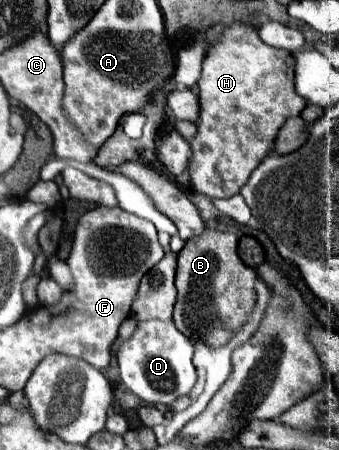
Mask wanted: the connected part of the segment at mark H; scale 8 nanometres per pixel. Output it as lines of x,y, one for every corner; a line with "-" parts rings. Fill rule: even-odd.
228,24
218,44
214,44
204,56
200,80
198,80
200,114
198,132
192,140
192,156
188,164
190,180
196,192
208,198
236,196
248,182
258,164
272,152
278,130
290,116
300,116
306,108
306,100
294,92
294,56
286,50
264,44
258,32
246,24

